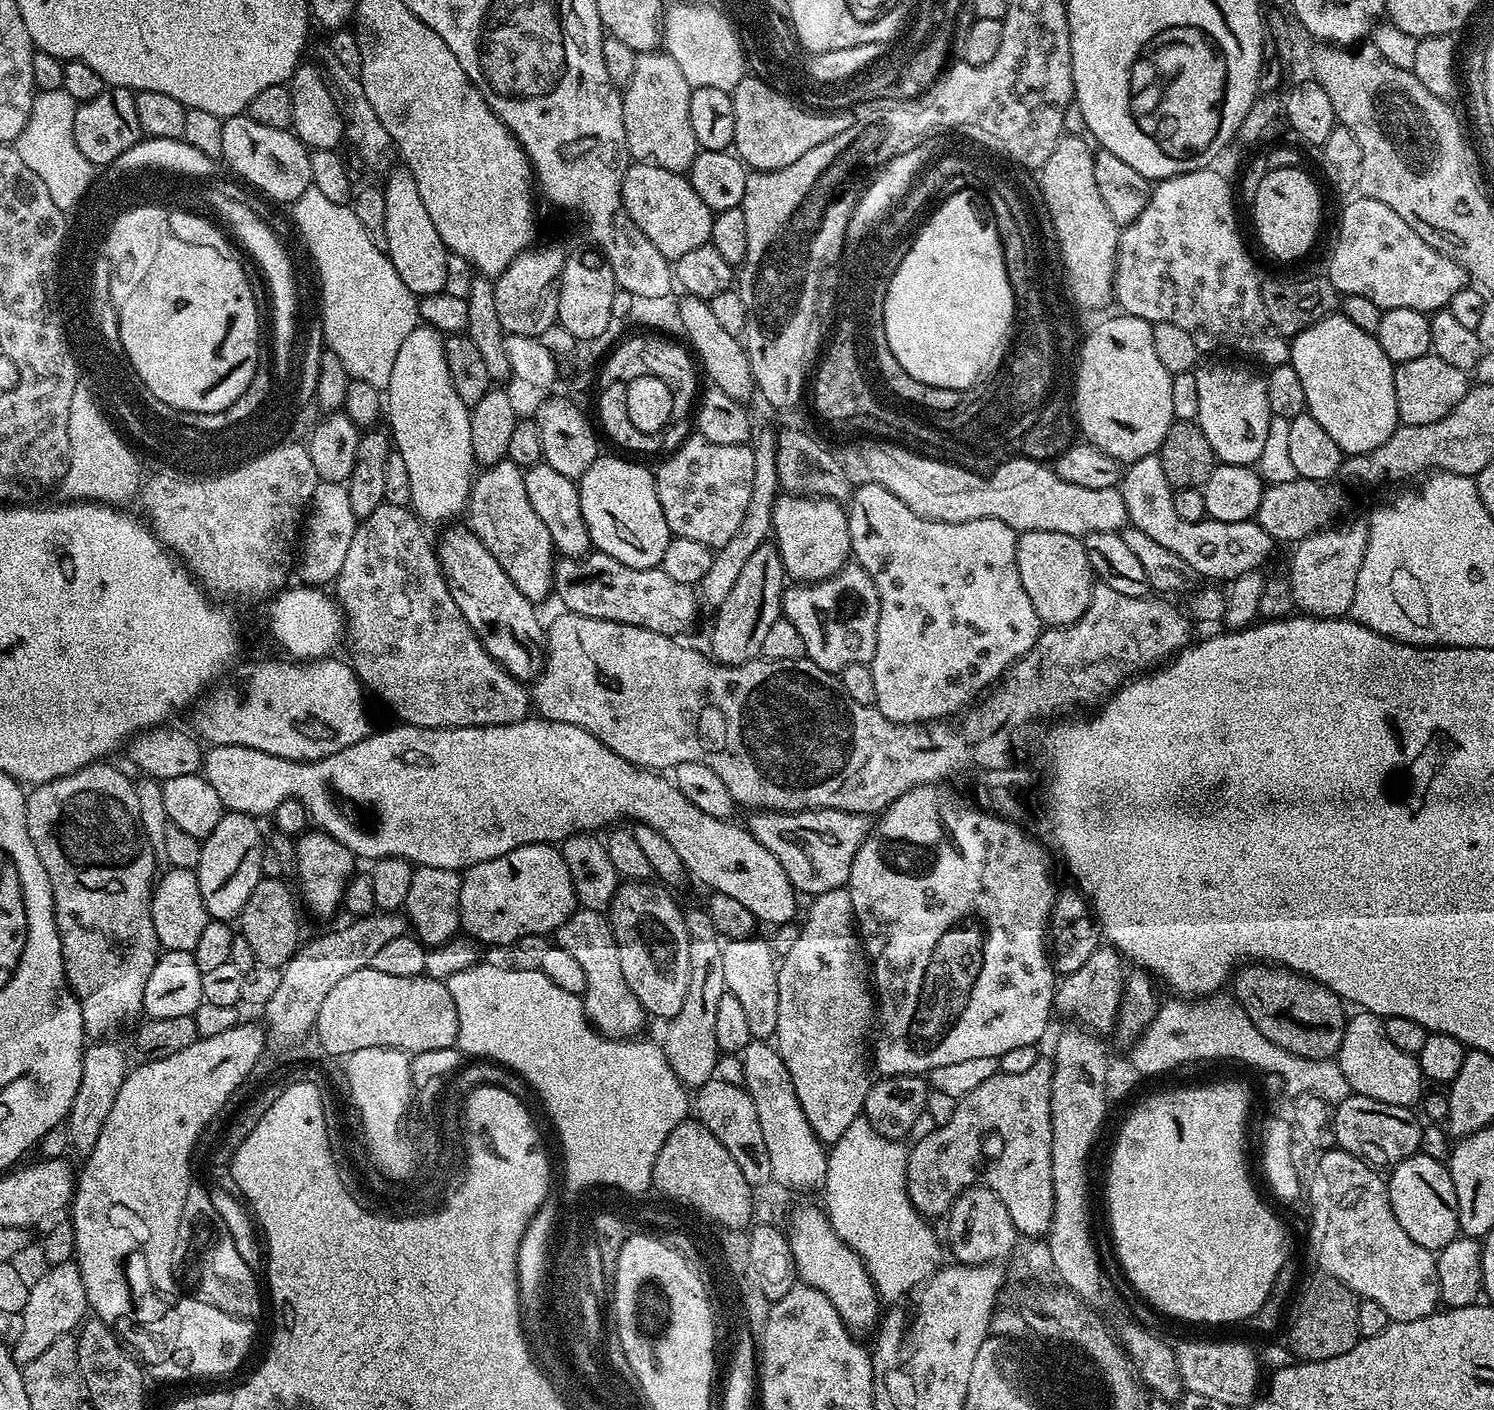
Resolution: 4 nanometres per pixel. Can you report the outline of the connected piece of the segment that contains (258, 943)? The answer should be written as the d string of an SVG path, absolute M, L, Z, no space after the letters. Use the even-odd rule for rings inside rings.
M262 878L258 886L254 886L254 894L250 894L246 906L242 906L238 917L239 935L244 936L246 943L250 945L250 950L254 950L256 963L279 969L283 969L302 943L296 900L283 882L284 880L280 878Z

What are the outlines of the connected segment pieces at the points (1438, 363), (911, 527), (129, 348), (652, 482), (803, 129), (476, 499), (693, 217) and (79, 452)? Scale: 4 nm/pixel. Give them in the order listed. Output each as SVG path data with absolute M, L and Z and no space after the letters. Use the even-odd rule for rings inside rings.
M1435 354L1402 362L1395 365L1395 370L1394 394L1398 402L1400 424L1429 424L1438 422L1438 418L1446 418L1446 414L1450 414L1450 410L1462 402L1470 387L1470 376L1465 369L1450 366L1450 362L1442 362L1442 358Z
M864 482L864 485L857 492L855 489L846 511L848 525L850 526L852 556L855 563L859 564L861 568L865 568L870 574L880 599L878 638L876 639L876 649L870 667L874 674L874 694L876 695L874 706L886 718L890 718L896 724L931 721L933 716L928 707L931 704L936 708L943 706L944 688L952 688L955 684L995 685L999 681L1000 675L1014 661L1019 660L1020 657L1031 650L1034 642L1038 642L1042 625L1034 606L1030 602L1030 598L1026 594L1026 590L1022 590L1022 578L1018 574L1018 566L1016 565L1016 538L1018 533L1010 526L1006 526L1006 522L998 522L994 518L982 518L981 520L971 520L961 524L927 520L918 514L914 514L914 510L910 510L910 506L906 506L906 502L894 498L894 494L890 494L890 490L886 490L881 484L871 482Z
M168 240L160 250L159 259L152 264L152 276L144 280L144 288L140 288L140 292L136 292L132 300L128 300L128 308L124 308L124 317L119 320L120 338L129 365L137 372L139 380L145 384L151 394L170 407L177 408L178 411L224 411L247 390L251 380L258 374L256 367L260 364L260 312L256 309L256 296L252 293L252 284L248 281L248 276L240 263L239 259L231 260L225 256L218 256L208 248L188 247L188 244L181 244L178 240Z
M601 454L592 463L590 470L586 470L584 475L579 477L578 487L582 514L595 551L604 552L610 558L635 568L654 568L663 565L666 546L668 541L673 539L673 534L668 529L662 502L658 500L656 478L651 467L643 468L632 460Z
M745 74L738 82L738 86L730 93L732 105L734 106L734 138L732 148L735 155L744 161L749 169L757 172L776 172L779 168L790 166L790 162L798 162L806 150L814 150L816 146L822 146L830 138L842 134L849 126L849 117L846 118L836 110L823 110L824 112L809 112L807 107L802 107L799 111L791 108L791 105L784 105L784 100L777 99L773 95L771 86L767 79Z
M507 458L481 469L473 479L468 522L523 596L533 604L539 604L554 588L555 537L530 502L524 473L520 465Z
M632 162L624 172L620 197L632 226L640 230L670 262L709 243L714 214L702 198L694 194L687 175L662 170L653 164Z
M80 386L74 390L74 398L70 402L70 422L68 434L70 438L69 470L62 481L63 487L68 487L69 497L80 502L95 502L97 504L110 504L113 506L127 505L132 495L139 493L142 488L142 475L140 476L140 460L132 453L132 448L116 433L116 428L104 417L100 404L95 400L93 389L84 392Z

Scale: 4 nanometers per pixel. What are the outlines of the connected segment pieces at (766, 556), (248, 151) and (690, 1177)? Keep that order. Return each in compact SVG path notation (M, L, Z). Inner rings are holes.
M765 542L750 554L746 566L742 566L742 574L738 574L738 582L734 582L734 590L719 605L716 625L712 628L712 649L710 655L718 664L744 664L748 660L757 659L762 650L762 642L770 626L781 619L786 573L780 557L780 549L775 543Z
M247 114L230 116L221 125L219 151L224 152L225 162L246 183L253 184L272 200L281 200L285 206L295 204L300 196L309 195L313 187L309 149L291 130L266 126Z
M685 1118L670 1130L670 1138L658 1150L652 1183L655 1191L680 1204L689 1204L721 1229L744 1230L753 1223L752 1185L746 1182L742 1170L738 1170L738 1162L730 1158L726 1146L695 1118Z

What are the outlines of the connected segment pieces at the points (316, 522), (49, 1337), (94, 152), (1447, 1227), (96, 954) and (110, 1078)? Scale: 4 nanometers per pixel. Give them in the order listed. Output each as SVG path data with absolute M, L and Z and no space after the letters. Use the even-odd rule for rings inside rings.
M320 480L317 483L310 511L306 516L306 527L302 532L304 549L298 552L298 576L308 586L328 586L342 570L346 553L350 551L350 538L354 538L357 526L354 510L350 510L350 494L343 483L334 480Z
M69 1262L49 1267L33 1288L28 1289L26 1306L22 1313L22 1338L15 1340L12 1357L21 1366L34 1362L34 1358L38 1358L38 1354L42 1354L49 1346L54 1346L58 1338L75 1333L89 1312L86 1290L78 1265Z
M109 87L102 94L98 94L98 98L85 100L76 109L74 140L93 166L105 166L119 156L127 157L128 151L141 139L136 98L127 88Z
M1423 1154L1406 1158L1391 1169L1392 1177L1387 1177L1388 1197L1398 1218L1398 1226L1418 1242L1418 1246L1428 1248L1433 1254L1455 1240L1460 1232L1458 1222L1458 1202L1454 1194L1454 1182L1447 1167L1441 1161Z
M112 762L88 764L74 774L35 785L26 796L26 826L50 878L66 978L80 1004L88 1038L103 1037L103 1032L143 1013L146 980L162 951L152 917L152 889L158 863L140 825L136 784L108 763Z
M106 1041L95 1043L98 1044L96 1046L89 1045L85 1049L82 1080L79 1083L78 1094L74 1096L74 1102L71 1104L66 1121L70 1142L82 1156L86 1156L98 1140L102 1123L106 1122L106 1117L110 1114L110 1109L114 1104L114 1098L117 1097L118 1090L121 1089L124 1077L128 1073L128 1065L126 1066L126 1058L121 1046Z

